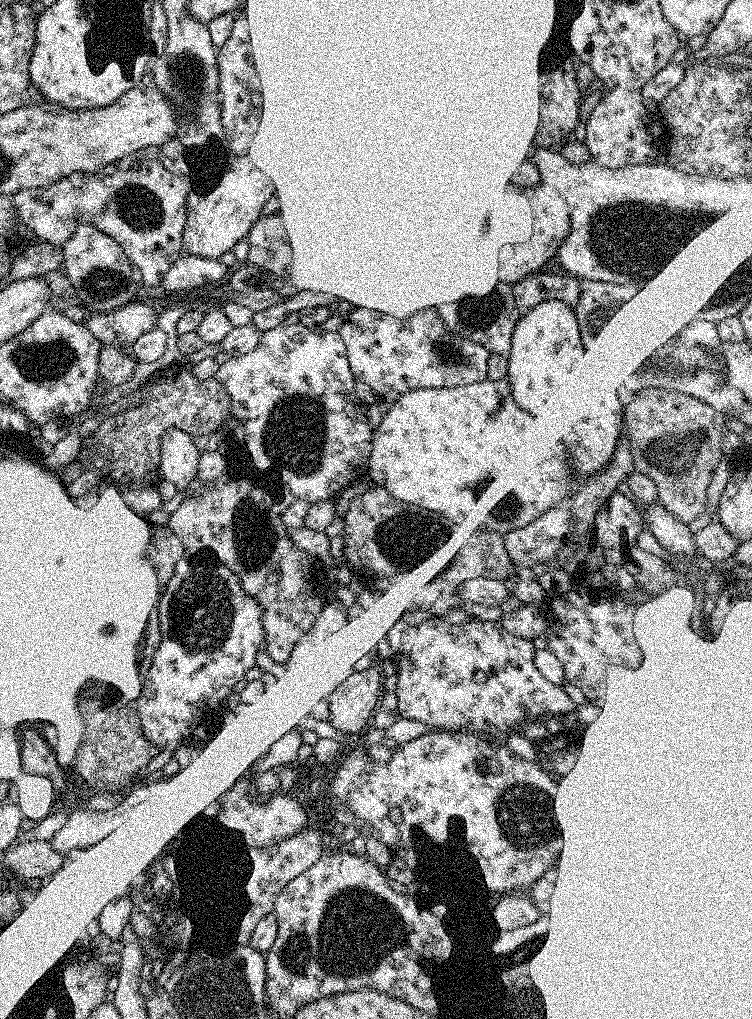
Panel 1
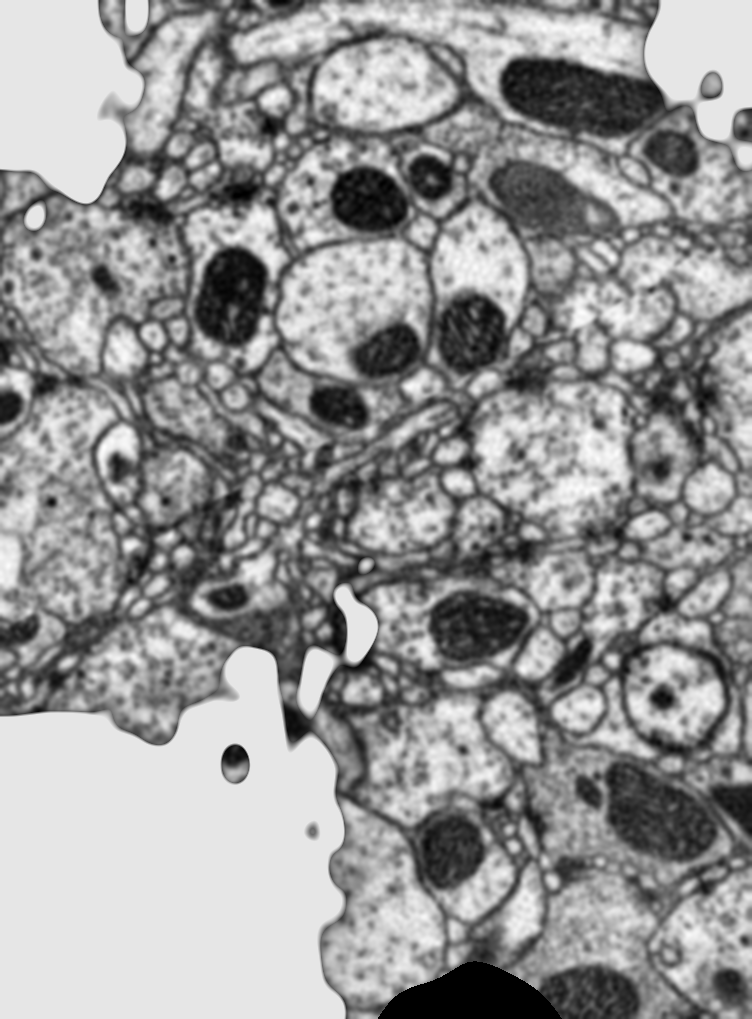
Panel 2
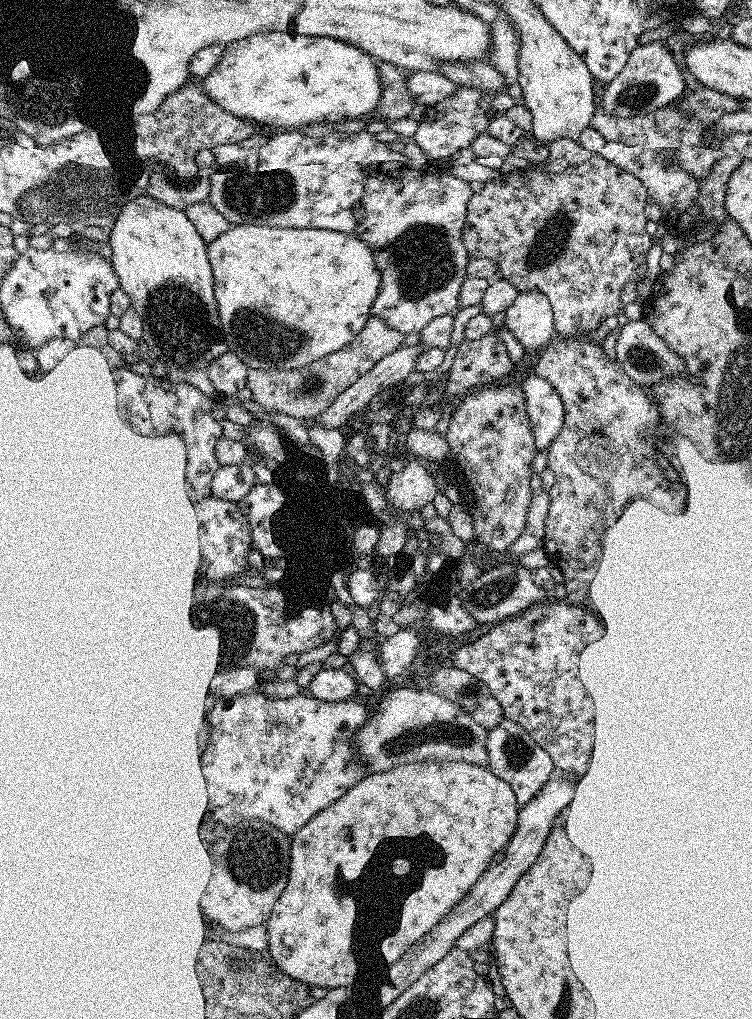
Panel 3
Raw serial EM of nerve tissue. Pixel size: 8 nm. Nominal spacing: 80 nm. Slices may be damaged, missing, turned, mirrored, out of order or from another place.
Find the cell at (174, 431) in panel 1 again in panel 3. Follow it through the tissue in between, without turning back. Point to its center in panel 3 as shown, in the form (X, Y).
(530, 318)

